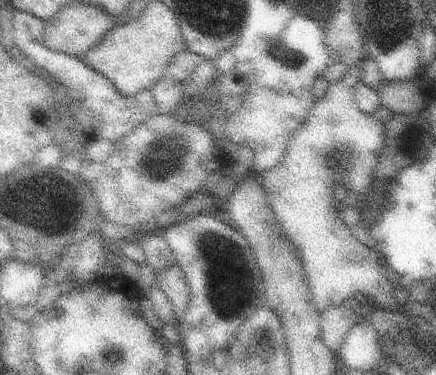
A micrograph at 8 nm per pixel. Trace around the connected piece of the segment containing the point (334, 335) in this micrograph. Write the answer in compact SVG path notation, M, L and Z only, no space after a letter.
M339 305L329 307L321 313L321 337L323 343L329 347L329 351L339 359L339 347L345 341L345 335L349 329L359 321L361 317L351 311L351 305Z

